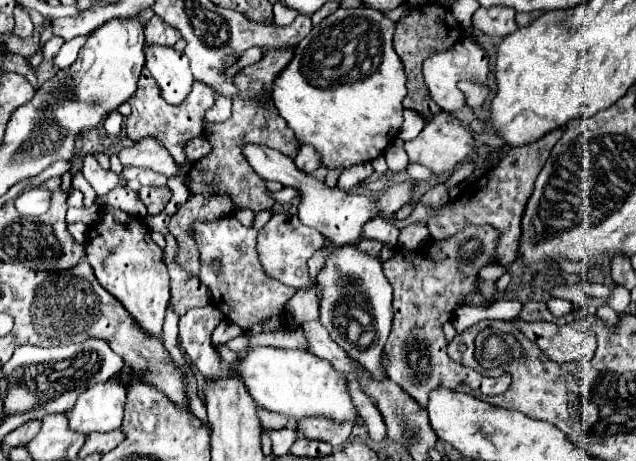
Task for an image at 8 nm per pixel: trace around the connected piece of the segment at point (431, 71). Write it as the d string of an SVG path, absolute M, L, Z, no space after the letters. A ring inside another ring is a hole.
M464 36L454 48L446 50L446 52L438 52L434 56L428 56L428 60L422 66L422 74L424 74L424 84L430 90L432 100L446 112L454 112L460 110L466 100L464 94L458 90L458 80L472 80L472 82L480 82L482 86L486 84L486 76L488 76L488 60L484 50L474 44L468 36Z

